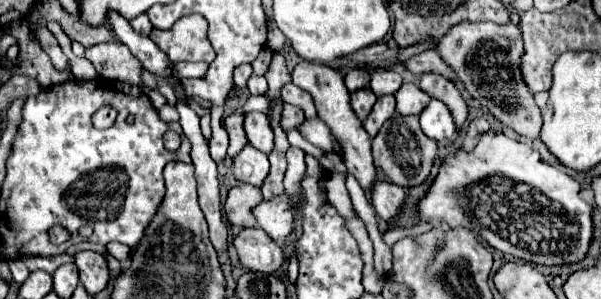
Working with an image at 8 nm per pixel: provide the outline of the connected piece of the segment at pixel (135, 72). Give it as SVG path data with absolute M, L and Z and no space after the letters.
M108 41L86 49L86 59L96 67L98 75L112 81L128 81L142 83L140 77L140 61L128 51L128 47L120 41Z

